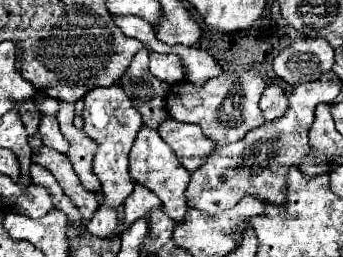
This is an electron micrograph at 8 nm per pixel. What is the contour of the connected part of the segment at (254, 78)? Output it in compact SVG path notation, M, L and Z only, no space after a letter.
M256 71L222 73L216 79L208 79L204 87L194 87L190 81L174 83L166 95L166 111L180 123L194 123L202 127L202 133L214 143L234 143L264 123L258 101L266 83Z

